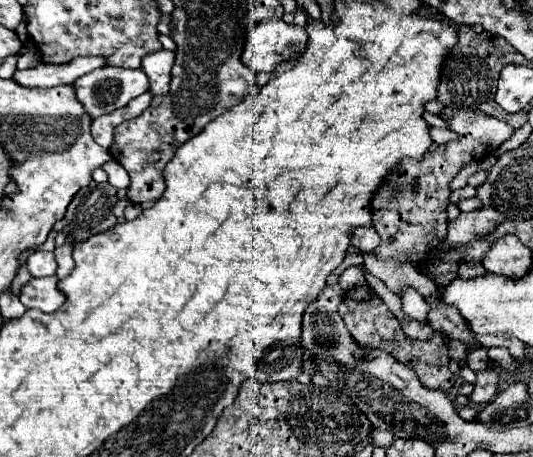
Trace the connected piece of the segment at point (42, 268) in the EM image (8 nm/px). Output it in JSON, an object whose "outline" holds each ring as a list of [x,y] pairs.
{"outline":[[[36,251],[28,257],[26,261],[28,271],[32,273],[32,277],[48,277],[56,273],[56,259],[54,253],[44,253],[44,251]]]}

